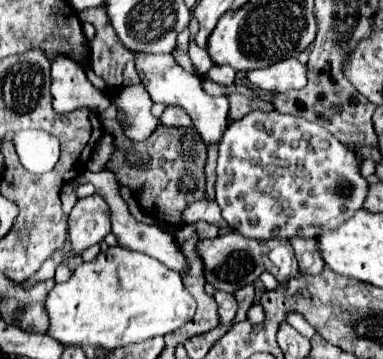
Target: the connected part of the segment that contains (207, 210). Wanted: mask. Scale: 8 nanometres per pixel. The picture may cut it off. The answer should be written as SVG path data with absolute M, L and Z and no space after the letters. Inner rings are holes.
M206 199L204 201L196 201L196 203L188 205L186 211L182 213L182 223L190 225L190 223L196 223L196 221L208 221L208 223L212 223L216 227L226 227L226 221L222 219L220 213L222 211L220 211L218 203L206 201Z

